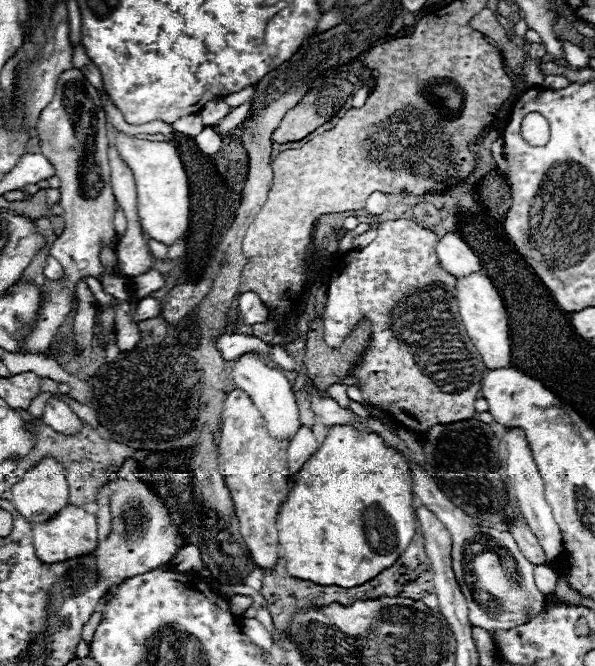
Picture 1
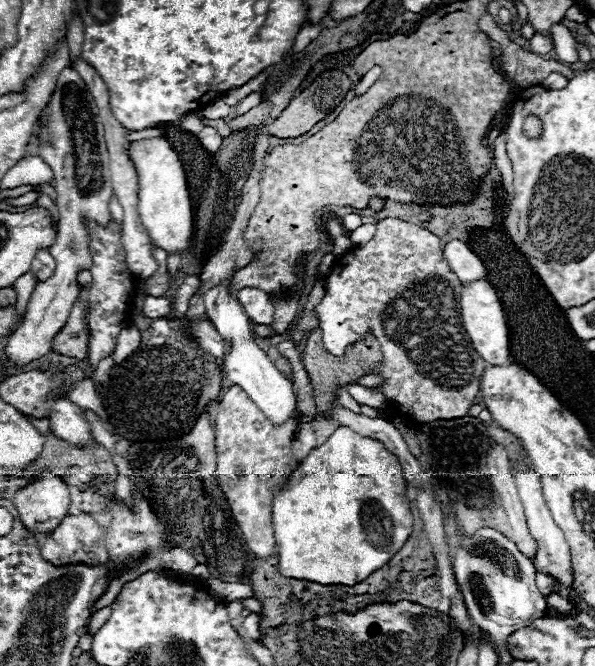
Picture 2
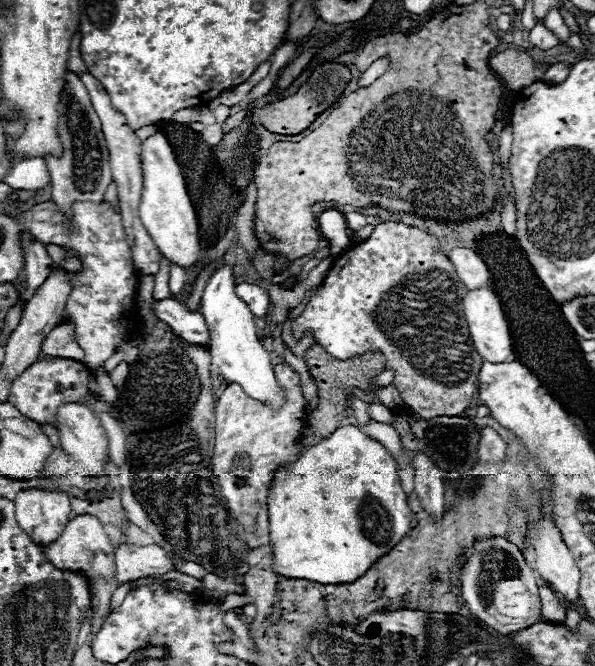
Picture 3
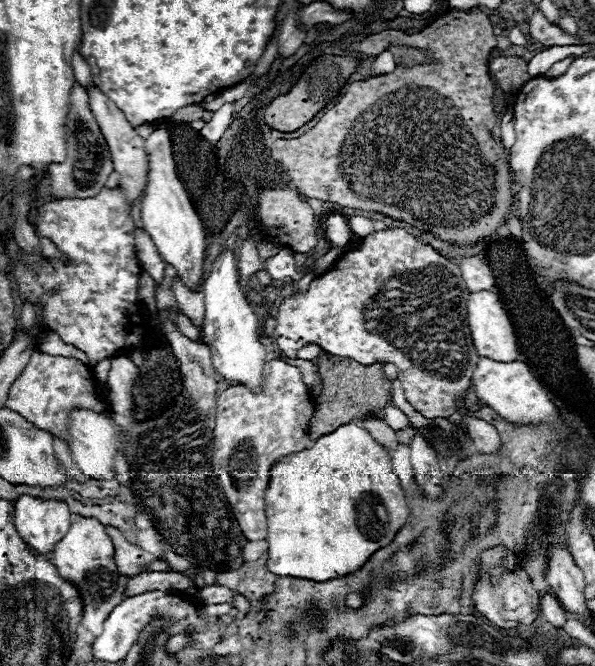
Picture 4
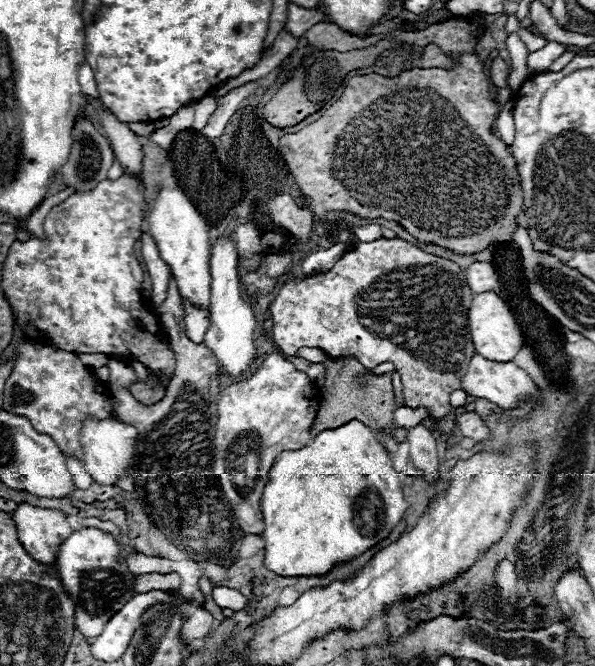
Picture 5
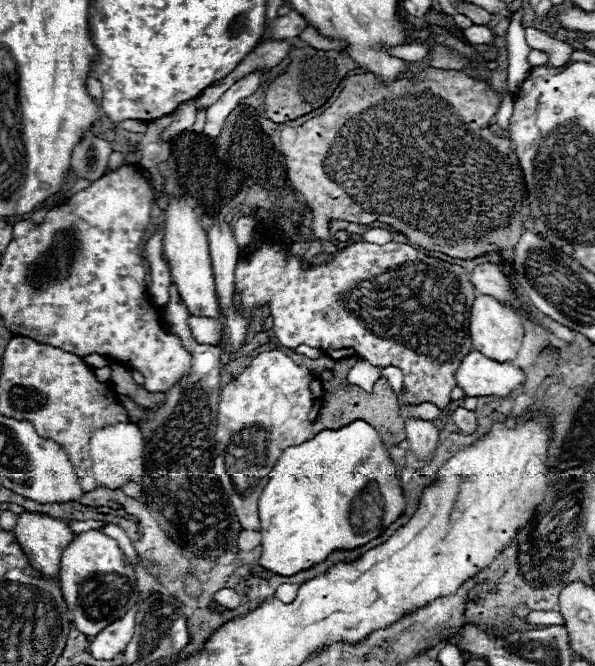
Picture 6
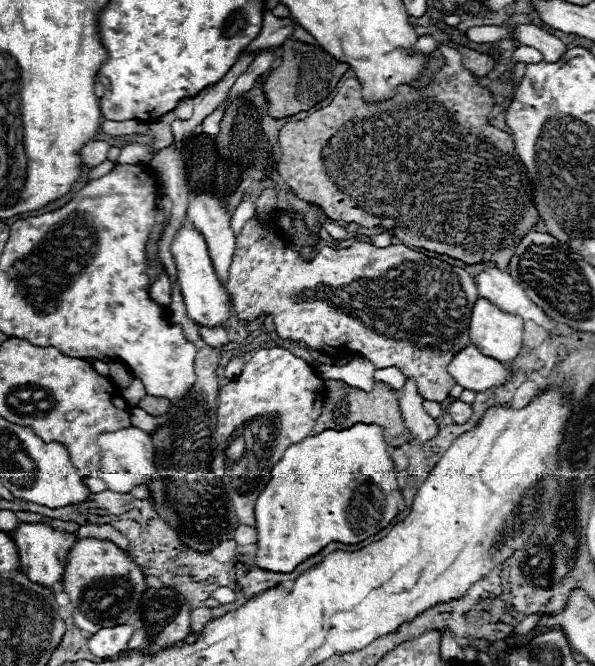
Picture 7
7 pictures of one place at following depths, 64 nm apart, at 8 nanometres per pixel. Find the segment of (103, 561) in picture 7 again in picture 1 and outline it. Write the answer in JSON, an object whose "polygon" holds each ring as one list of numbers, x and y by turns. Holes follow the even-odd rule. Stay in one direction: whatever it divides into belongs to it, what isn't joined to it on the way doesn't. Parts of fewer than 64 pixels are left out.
{"polygon":[[64,506,54,518,44,520,40,524,32,526,32,544,34,552,42,562,62,562,74,556,90,554,94,552,98,544,98,530,96,530,96,518,78,506]]}

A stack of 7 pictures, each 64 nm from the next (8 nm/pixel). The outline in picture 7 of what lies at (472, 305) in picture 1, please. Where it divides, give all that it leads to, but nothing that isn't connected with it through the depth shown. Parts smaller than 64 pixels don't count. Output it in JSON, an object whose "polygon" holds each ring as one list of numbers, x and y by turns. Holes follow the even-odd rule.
{"polygon":[[478,298,470,316,470,342,500,362,510,362,522,348,522,318,502,312,490,300]]}

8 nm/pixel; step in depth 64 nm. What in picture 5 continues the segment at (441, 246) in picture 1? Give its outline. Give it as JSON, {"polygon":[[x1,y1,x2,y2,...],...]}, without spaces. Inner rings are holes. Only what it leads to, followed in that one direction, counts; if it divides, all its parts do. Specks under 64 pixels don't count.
{"polygon":[[474,262,466,270,466,284,472,288,472,292,498,292,500,290,500,280,498,274,494,272,492,264,488,262]]}

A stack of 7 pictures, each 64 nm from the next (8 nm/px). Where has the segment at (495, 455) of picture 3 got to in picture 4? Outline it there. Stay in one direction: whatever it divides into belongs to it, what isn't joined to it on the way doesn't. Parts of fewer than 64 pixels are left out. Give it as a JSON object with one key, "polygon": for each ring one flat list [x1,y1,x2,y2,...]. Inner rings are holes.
{"polygon":[[468,418,466,426,468,426,470,438,474,440,474,446,480,454,494,454,500,450,502,442,500,442,500,436,492,424,488,424,484,420]]}

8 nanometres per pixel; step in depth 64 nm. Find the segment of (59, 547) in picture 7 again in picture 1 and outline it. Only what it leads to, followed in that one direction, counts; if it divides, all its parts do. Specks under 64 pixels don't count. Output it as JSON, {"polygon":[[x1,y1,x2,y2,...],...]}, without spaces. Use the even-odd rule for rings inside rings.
{"polygon":[[44,458,28,470,12,488,12,502,28,522,54,516,68,504,68,482,64,468,54,458]]}

